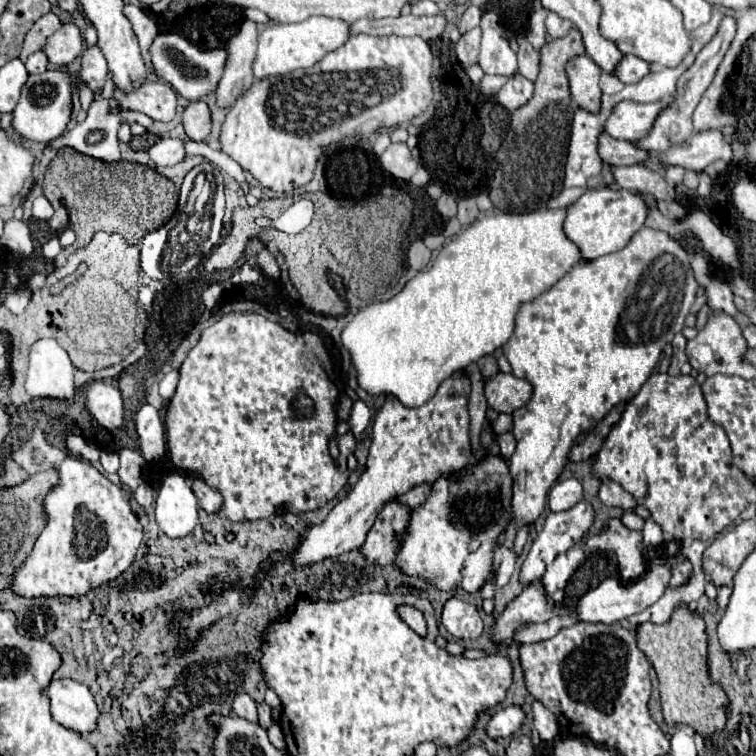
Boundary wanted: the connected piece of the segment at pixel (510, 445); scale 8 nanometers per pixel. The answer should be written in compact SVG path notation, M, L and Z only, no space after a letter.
M507 431L507 433L501 433L501 435L497 435L495 437L495 441L497 441L497 445L499 445L499 451L501 451L501 455L505 457L505 459L509 459L511 455L513 455L513 451L515 451L515 445L517 445L517 441L515 441L515 437Z

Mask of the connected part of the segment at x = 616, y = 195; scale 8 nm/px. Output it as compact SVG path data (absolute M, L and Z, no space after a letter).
M599 189L599 191L587 191L583 197L579 197L569 209L563 223L563 231L569 241L573 241L583 261L593 261L601 255L621 251L625 243L643 227L645 217L649 213L649 207L645 201L627 191L627 189Z

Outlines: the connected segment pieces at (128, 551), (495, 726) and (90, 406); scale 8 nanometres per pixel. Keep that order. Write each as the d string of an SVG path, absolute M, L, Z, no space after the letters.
M65 457L59 465L59 483L45 495L45 529L33 551L19 567L11 591L21 597L79 597L111 579L117 579L135 559L143 539L143 525L131 509L131 491L113 485L89 461Z
M509 705L499 709L489 721L487 721L487 735L491 739L499 739L499 737L511 737L513 733L519 731L519 727L525 721L525 711L521 709L521 705Z
M91 381L85 393L85 409L91 419L107 431L121 429L123 425L123 399L115 385Z

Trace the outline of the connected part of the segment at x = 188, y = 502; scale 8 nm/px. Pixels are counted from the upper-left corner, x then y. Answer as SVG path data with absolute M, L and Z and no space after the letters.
M171 473L163 479L155 499L155 519L167 537L187 537L197 525L197 507L197 499L183 475Z

